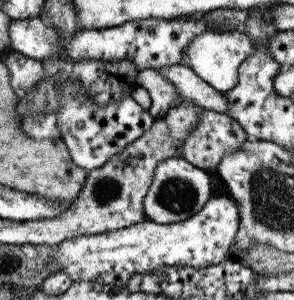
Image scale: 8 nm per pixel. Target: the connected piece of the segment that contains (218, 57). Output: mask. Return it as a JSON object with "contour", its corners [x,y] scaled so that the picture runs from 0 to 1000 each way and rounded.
{"contour":[[[799,97],[782,110],[697,103],[646,140],[636,177],[626,177],[619,217],[680,253],[714,290],[769,310],[803,290],[810,227],[844,183],[857,183],[864,167],[867,150],[854,140],[854,123],[840,123],[823,97]]]}

